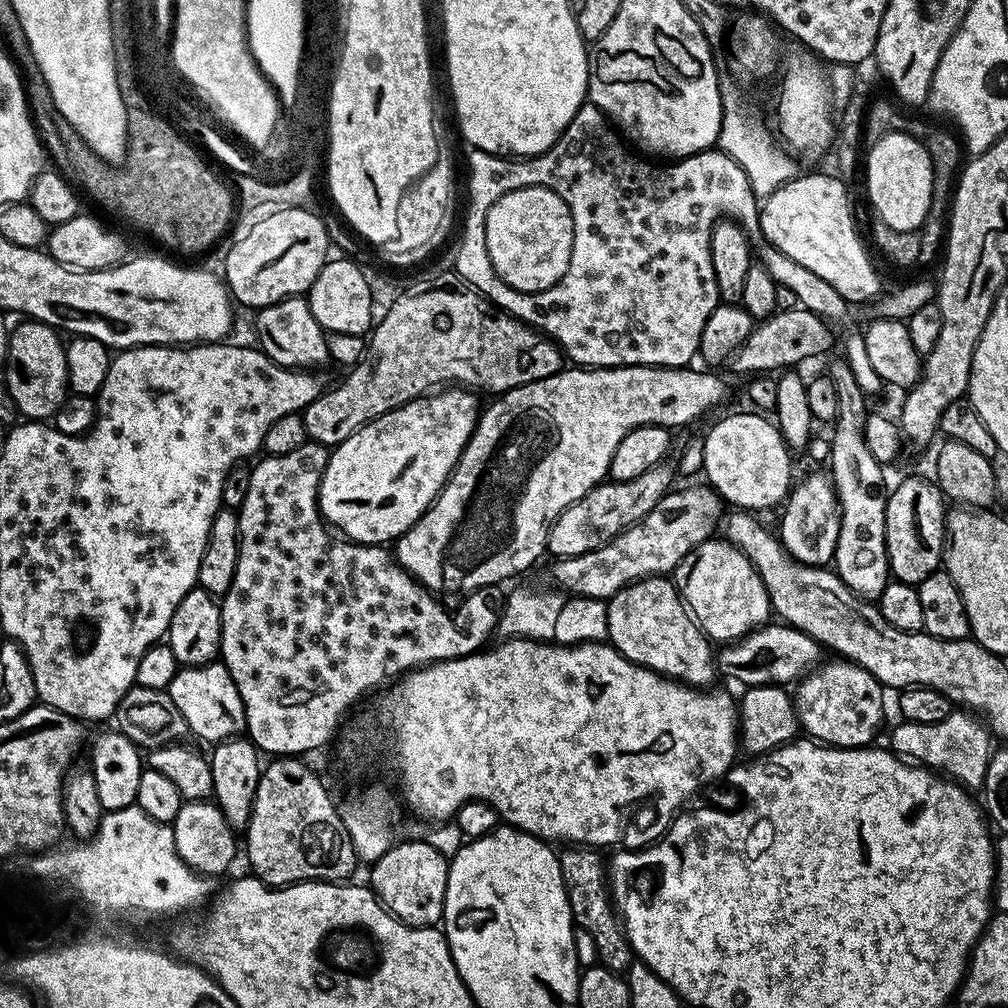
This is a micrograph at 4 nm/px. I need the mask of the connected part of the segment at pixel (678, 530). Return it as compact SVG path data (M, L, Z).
M710 486L703 487L677 487L666 493L662 502L658 502L658 506L654 506L654 510L650 510L650 514L646 514L639 524L632 524L602 547L586 554L557 559L552 568L551 583L565 594L607 602L615 592L633 584L635 580L675 573L682 558L686 558L694 546L709 539L717 531L720 518L726 512L726 505L718 493Z

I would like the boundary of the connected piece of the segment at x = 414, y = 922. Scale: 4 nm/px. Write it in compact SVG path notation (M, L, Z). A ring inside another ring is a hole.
M427 839L404 840L393 844L382 858L378 858L370 866L372 872L368 876L367 883L373 894L379 898L380 903L403 924L410 924L414 928L431 928L439 925L444 918L444 899L446 898L446 886L448 885L449 857L443 856L434 846L428 844Z

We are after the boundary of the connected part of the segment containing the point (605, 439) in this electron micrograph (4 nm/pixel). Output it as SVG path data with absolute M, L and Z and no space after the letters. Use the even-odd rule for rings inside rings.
M628 364L624 368L586 368L583 366L568 366L559 372L555 372L550 378L542 378L538 382L526 382L526 386L511 388L508 392L499 393L496 400L488 409L479 413L476 421L476 429L472 431L472 437L466 442L462 450L460 460L456 469L452 471L448 481L444 483L444 489L436 495L425 512L414 522L414 526L407 528L395 541L394 555L397 564L405 572L424 585L429 592L441 594L440 592L461 592L467 594L475 592L477 588L490 588L499 585L500 580L508 580L519 572L524 572L540 555L545 555L548 546L548 532L554 521L565 512L574 502L578 502L588 493L591 488L596 487L608 476L608 467L614 458L614 450L618 450L618 442L630 434L630 430L641 428L647 424L660 424L663 428L677 430L683 424L702 415L710 408L716 408L724 400L728 388L720 376L715 376L715 371L695 372L695 367L685 366L682 368L653 368L651 364Z

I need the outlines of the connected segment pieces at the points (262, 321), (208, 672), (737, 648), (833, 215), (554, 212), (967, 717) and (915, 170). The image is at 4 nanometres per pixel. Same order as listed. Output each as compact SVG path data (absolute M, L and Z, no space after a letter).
M303 295L279 300L277 304L259 309L255 316L256 332L260 335L258 347L276 364L281 364L283 368L312 370L315 369L315 364L329 363L328 336L314 318L308 301Z
M222 662L200 664L196 668L181 667L166 691L186 720L193 737L196 735L200 740L219 742L239 737L245 731L246 710L242 706L242 698L238 694L238 686L234 686L234 678L230 678Z
M783 622L765 623L753 632L747 632L741 640L725 643L724 648L715 653L714 663L719 675L729 676L743 686L775 684L788 686L808 675L817 664L821 663L822 645L810 638L802 630L792 628Z
M812 172L809 176L800 174L795 180L774 190L774 194L767 196L759 209L758 228L764 231L765 238L772 243L775 251L806 266L806 270L814 270L814 274L830 282L830 286L834 286L844 300L872 302L882 292L880 276L856 233L852 204L844 189L847 188L845 181L832 176L823 176L820 172Z
M528 182L520 186L512 186L504 190L498 198L494 198L486 208L482 222L488 222L488 230L484 230L484 248L488 264L494 264L494 268L510 280L510 284L522 288L522 290L536 290L548 286L552 280L558 278L558 274L564 270L570 254L570 216L564 200L558 196L542 190L540 182Z
M954 710L942 722L927 724L926 722L910 722L904 720L892 732L891 751L897 756L914 764L925 768L931 768L933 772L963 786L965 789L976 790L983 789L984 779L986 778L986 766L988 757L994 751L994 740L987 727L973 713L967 710Z
M905 132L883 133L884 137L868 152L868 200L877 212L879 223L890 226L894 230L910 230L911 232L923 229L924 219L932 205L932 187L934 174L930 154L920 140L916 140Z

